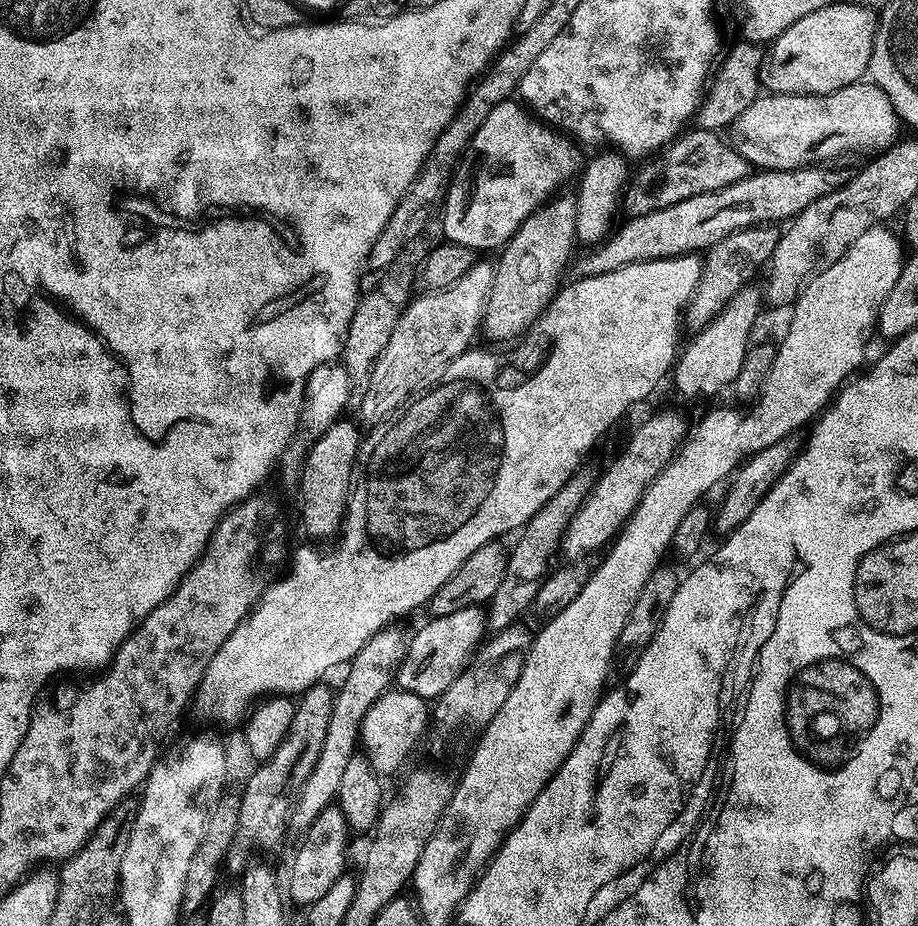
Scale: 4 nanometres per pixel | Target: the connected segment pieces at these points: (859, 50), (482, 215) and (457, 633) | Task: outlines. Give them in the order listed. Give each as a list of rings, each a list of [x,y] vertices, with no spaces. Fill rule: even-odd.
[[[830,2],[822,10],[814,10],[814,14],[798,18],[794,26],[790,26],[778,39],[771,41],[764,57],[764,64],[760,68],[761,85],[769,93],[777,96],[825,96],[834,90],[861,83],[868,70],[877,23],[878,16],[873,9],[863,8],[855,2]]]
[[[515,99],[494,106],[478,134],[474,134],[448,188],[445,237],[467,248],[503,249],[518,226],[553,199],[572,175],[577,175],[576,152],[571,143],[567,135],[541,122]]]
[[[477,606],[454,610],[454,614],[432,616],[429,621],[410,636],[404,661],[394,677],[403,691],[418,694],[426,702],[439,698],[472,661],[486,636],[486,612],[483,607]]]

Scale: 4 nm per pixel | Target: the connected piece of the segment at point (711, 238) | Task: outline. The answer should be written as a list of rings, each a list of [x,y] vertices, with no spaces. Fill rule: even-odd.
[[[791,168],[790,170],[778,170],[777,172],[771,170],[756,170],[753,171],[742,182],[734,182],[734,186],[726,186],[722,190],[714,190],[710,194],[698,194],[694,198],[686,198],[686,202],[674,202],[674,206],[666,206],[662,210],[654,210],[653,212],[647,212],[641,216],[634,216],[625,219],[625,224],[620,229],[613,231],[611,235],[607,237],[599,246],[593,247],[592,252],[584,261],[580,264],[580,272],[586,276],[597,276],[598,274],[606,274],[610,270],[618,270],[624,264],[635,264],[638,260],[665,260],[671,256],[687,256],[689,254],[699,253],[701,250],[707,250],[712,247],[713,244],[717,244],[722,238],[726,238],[731,232],[737,232],[743,228],[755,228],[757,226],[768,226],[773,222],[780,222],[776,220],[784,220],[783,222],[791,221],[793,216],[797,216],[802,210],[806,210],[808,200],[816,200],[822,195],[822,188],[819,188],[816,184],[804,185],[804,180],[797,169]]]

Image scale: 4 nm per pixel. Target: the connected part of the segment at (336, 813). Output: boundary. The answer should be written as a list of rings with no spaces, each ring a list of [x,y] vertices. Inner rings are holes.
[[[330,806],[314,818],[314,822],[303,833],[304,841],[300,849],[292,856],[292,869],[288,872],[288,884],[286,880],[286,896],[301,906],[307,906],[318,902],[338,878],[345,875],[344,863],[348,860],[348,836],[350,829],[342,810],[338,806]]]

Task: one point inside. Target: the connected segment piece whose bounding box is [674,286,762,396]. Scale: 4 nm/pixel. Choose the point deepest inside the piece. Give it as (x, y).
(710, 361)

